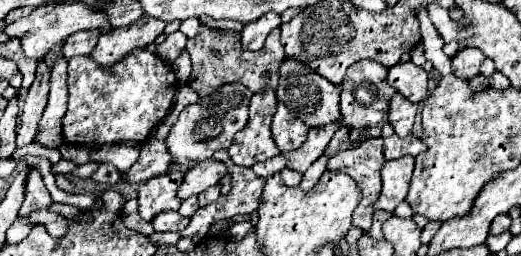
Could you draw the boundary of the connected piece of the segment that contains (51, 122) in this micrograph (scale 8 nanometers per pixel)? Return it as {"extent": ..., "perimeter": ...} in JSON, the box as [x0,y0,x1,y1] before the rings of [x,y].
{"extent":[36,57,68,147],"perimeter":[[[60,57],[52,67],[50,97],[48,97],[44,115],[40,119],[38,135],[36,135],[36,139],[46,147],[58,147],[62,143],[62,137],[60,137],[62,135],[62,117],[66,113],[66,101],[68,101],[66,67],[68,67],[68,61],[64,57]]]}

